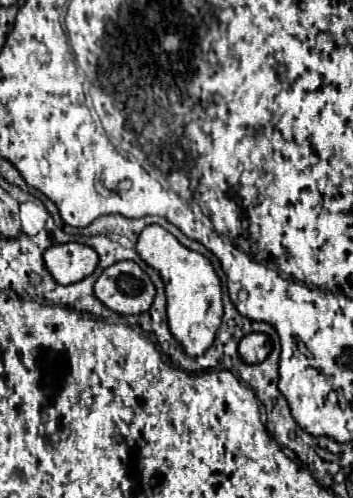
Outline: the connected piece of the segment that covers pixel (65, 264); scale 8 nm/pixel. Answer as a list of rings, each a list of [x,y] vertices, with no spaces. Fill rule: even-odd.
[[[80,242],[54,244],[44,252],[44,262],[56,282],[66,286],[90,276],[98,266],[98,254]]]

